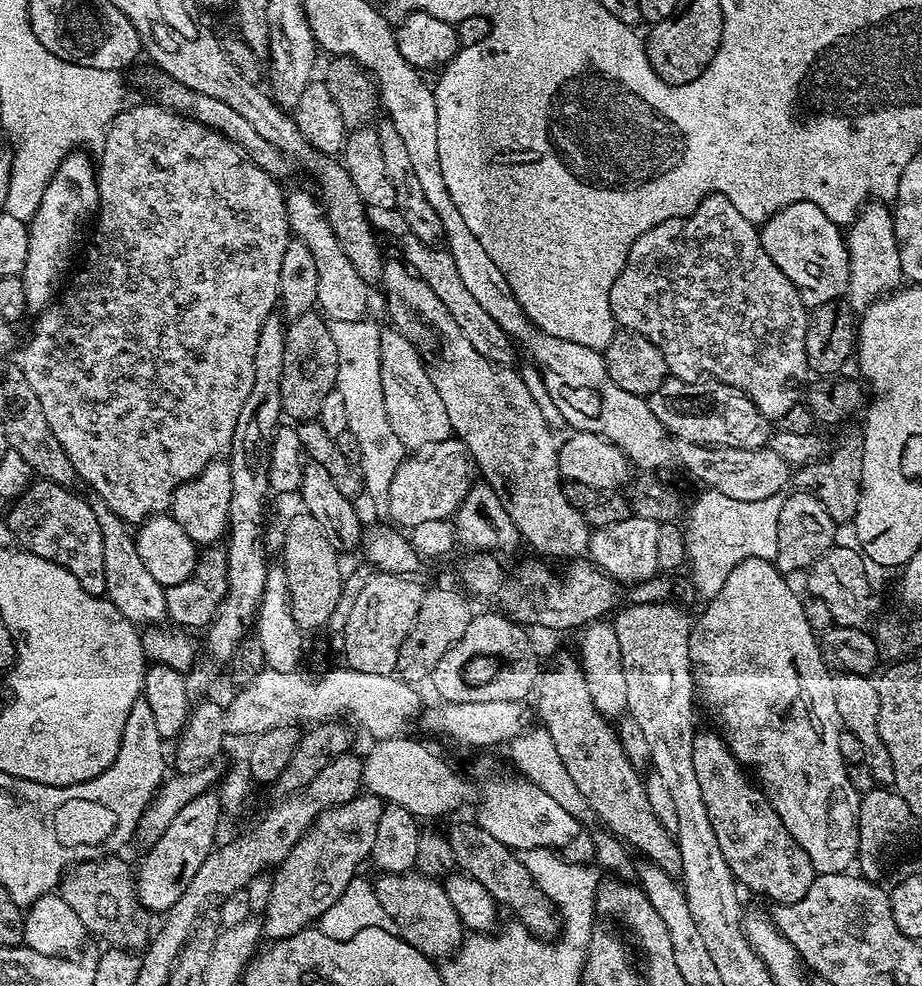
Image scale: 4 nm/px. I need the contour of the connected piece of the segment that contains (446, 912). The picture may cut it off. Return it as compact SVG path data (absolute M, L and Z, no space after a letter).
M385 872L374 880L374 891L382 910L390 914L396 927L395 933L414 950L433 962L444 962L460 947L466 936L464 923L458 918L450 898L446 898L443 883L419 872Z

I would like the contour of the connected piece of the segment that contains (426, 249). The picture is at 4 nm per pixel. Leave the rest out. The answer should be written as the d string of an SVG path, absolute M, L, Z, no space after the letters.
M406 236L402 242L405 254L402 254L403 261L415 272L415 274L426 281L428 286L436 292L436 296L447 306L452 313L458 326L462 329L462 334L469 339L471 346L484 358L493 364L511 365L514 361L514 347L511 337L506 335L498 322L487 313L477 299L468 292L459 277L457 268L454 265L454 258L449 254L447 247L435 245L423 245L416 237Z

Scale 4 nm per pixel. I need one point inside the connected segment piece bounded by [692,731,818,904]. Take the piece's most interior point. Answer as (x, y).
(761, 853)

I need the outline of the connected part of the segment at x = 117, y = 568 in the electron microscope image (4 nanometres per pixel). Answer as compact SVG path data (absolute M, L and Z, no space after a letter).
M92 494L87 497L89 506L94 510L94 518L98 518L98 527L102 529L102 559L106 574L106 598L122 614L137 626L156 626L167 617L165 587L146 570L145 563L138 555L135 546L136 537L133 529L102 498Z

